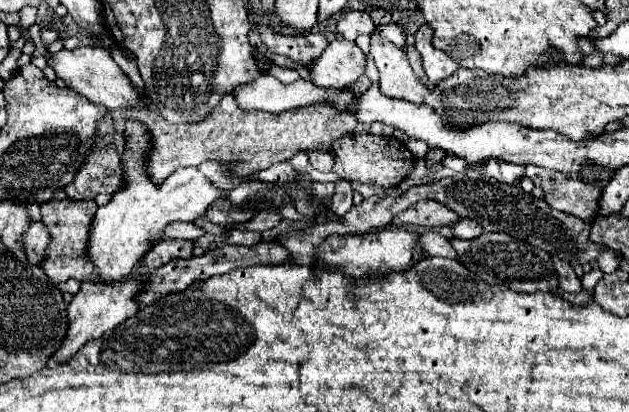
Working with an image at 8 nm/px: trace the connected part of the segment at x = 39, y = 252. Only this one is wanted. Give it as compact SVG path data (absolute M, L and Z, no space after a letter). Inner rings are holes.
M32 223L24 235L24 249L28 255L28 261L34 265L42 265L42 259L46 257L46 247L50 245L50 233L42 223Z

